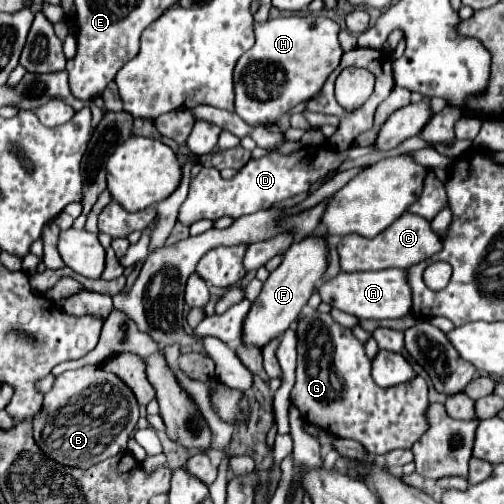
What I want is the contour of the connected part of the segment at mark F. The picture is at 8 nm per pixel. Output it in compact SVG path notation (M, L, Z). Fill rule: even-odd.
M303 238L301 242L293 244L293 248L285 252L279 268L271 272L269 278L263 282L261 294L247 312L241 330L243 344L265 348L271 340L279 338L291 326L291 322L299 318L311 292L315 290L315 282L323 276L325 268L327 268L327 244L323 238Z

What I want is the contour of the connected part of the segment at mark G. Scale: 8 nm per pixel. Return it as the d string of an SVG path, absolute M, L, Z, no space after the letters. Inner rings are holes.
M311 312L297 320L295 324L297 332L297 372L295 372L295 384L291 390L291 402L299 410L301 418L305 422L317 424L319 428L325 428L337 438L351 438L359 442L363 448L367 448L369 454L381 456L385 452L391 452L395 448L411 448L427 430L427 384L421 376L413 380L413 384L405 384L405 388L381 388L371 378L371 360L365 354L365 346L353 336L349 328L343 328L337 324L331 314Z

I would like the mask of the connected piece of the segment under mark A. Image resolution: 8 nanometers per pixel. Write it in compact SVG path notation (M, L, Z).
M381 270L381 272L339 272L335 278L327 280L319 288L321 300L331 304L333 308L353 314L359 320L385 320L385 318L401 318L407 316L411 308L411 292L405 284L405 270Z

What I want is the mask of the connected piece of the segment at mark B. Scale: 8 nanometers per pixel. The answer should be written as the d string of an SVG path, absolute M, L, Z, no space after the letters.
M83 366L77 370L63 372L61 376L55 378L53 388L43 398L41 412L33 418L33 428L35 428L37 446L49 458L53 458L55 462L65 464L65 466L89 468L101 460L107 460L107 458L127 450L127 440L137 424L137 418L139 418L137 400L135 400L133 392L129 392L129 388L125 388L125 384L121 384L121 380L117 380L117 376L113 376L109 372L101 372L101 366Z

